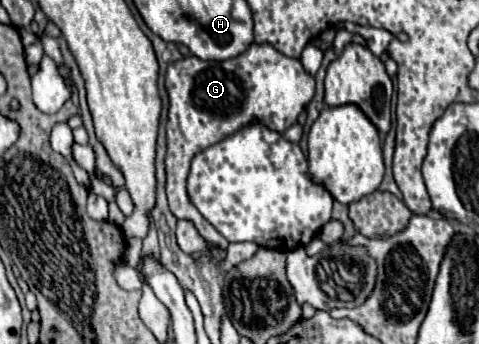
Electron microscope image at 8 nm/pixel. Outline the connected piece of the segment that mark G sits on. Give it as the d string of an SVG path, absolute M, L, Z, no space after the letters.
M252 42L246 52L230 60L214 62L188 56L172 62L166 72L166 90L170 96L166 128L166 194L170 210L176 218L192 220L206 242L226 248L228 240L208 220L204 220L186 192L186 178L192 158L252 122L262 122L270 130L282 134L286 128L296 124L298 114L312 100L314 78L302 68L298 58L282 56L282 52L278 52L272 44Z

